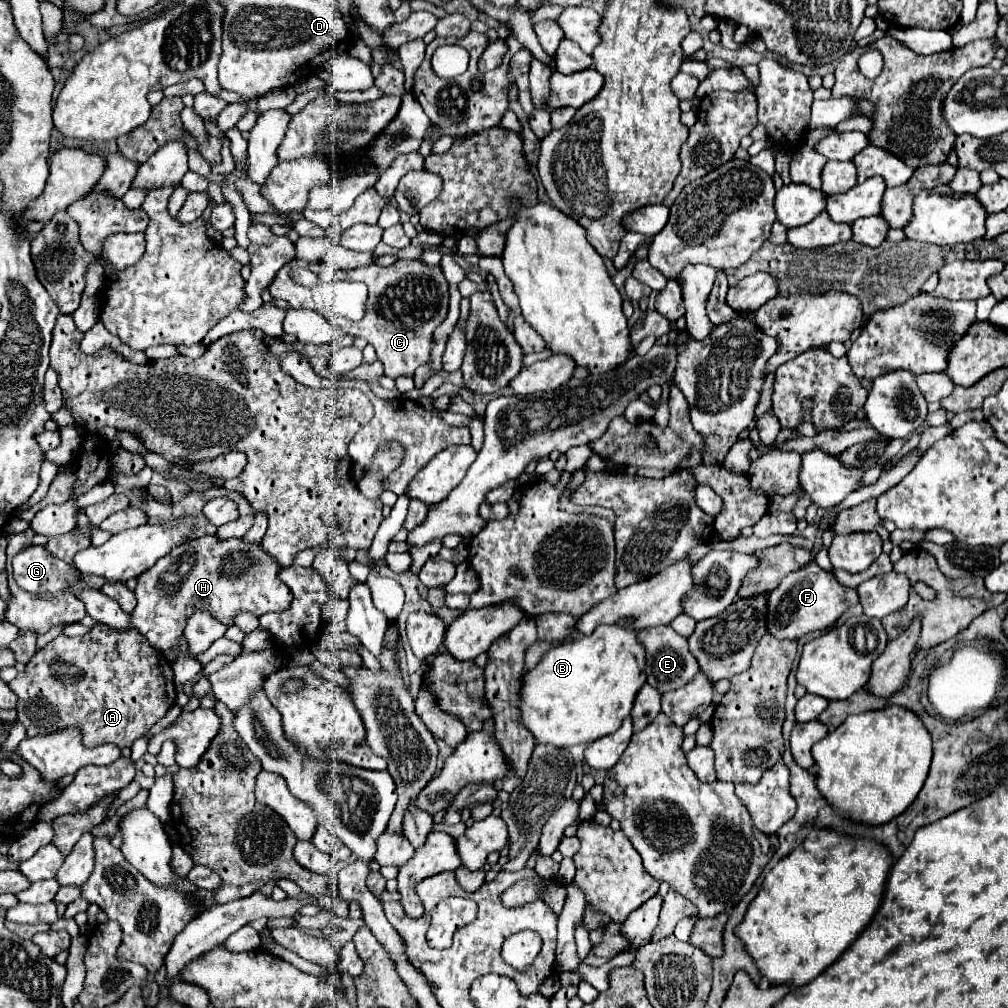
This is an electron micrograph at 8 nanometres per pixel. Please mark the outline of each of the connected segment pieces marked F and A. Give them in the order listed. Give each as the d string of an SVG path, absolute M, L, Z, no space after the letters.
M815 562L787 574L767 598L767 632L779 640L799 640L801 636L825 630L853 604L857 604L857 590L841 586L831 572L821 570Z
M97 624L89 634L69 638L59 636L41 648L27 664L25 672L9 684L17 694L17 720L25 726L27 736L51 734L63 728L79 728L83 734L83 746L95 748L101 744L115 744L117 748L131 748L131 744L143 736L165 712L175 704L175 682L169 660L155 650L143 634L135 628L115 630L107 624Z

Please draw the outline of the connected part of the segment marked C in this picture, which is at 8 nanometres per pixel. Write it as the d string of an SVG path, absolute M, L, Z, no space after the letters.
M397 260L391 266L363 266L355 270L341 270L337 272L339 280L361 280L367 284L367 302L365 302L365 314L361 320L345 320L339 318L335 324L349 336L365 338L377 352L377 360L385 366L385 374L389 378L397 376L413 376L415 368L429 362L429 350L433 346L433 330L447 318L449 308L449 284L443 276L443 270L439 266L427 266L421 260Z

